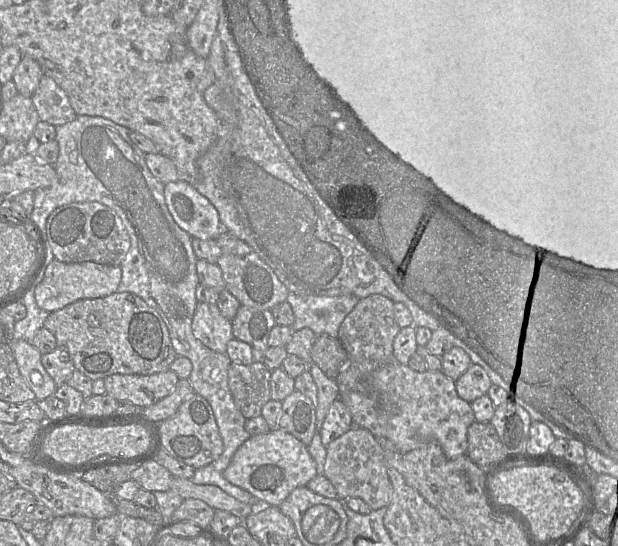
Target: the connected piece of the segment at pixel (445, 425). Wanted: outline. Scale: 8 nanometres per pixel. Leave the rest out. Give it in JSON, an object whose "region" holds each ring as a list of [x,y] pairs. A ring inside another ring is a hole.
{"region":[[[391,359],[372,371],[365,391],[344,392],[339,399],[350,412],[353,425],[389,441],[401,453],[429,442],[438,443],[449,459],[467,453],[467,432],[475,421],[474,412],[457,394],[455,381],[441,370],[417,372]]]}

